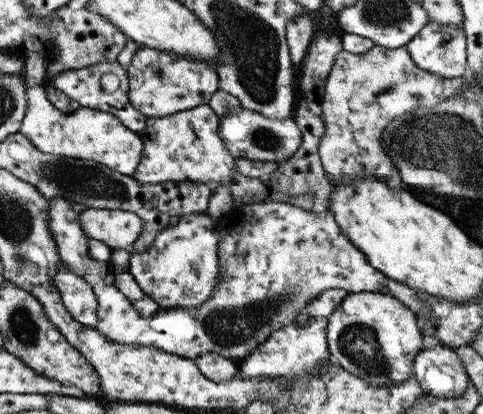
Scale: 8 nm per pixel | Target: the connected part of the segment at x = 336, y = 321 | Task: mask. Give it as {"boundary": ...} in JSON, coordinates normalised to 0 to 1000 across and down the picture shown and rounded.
{"boundary":[[[723,708],[677,785],[681,870],[766,930],[812,930],[857,911],[859,865],[874,848],[876,802],[865,761],[812,713]]]}

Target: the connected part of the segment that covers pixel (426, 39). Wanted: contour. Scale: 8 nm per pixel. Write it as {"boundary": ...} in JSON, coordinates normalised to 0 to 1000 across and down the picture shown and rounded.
{"boundary":[[[888,51],[839,114],[861,157],[911,186],[957,186],[965,174],[967,82],[959,65]]]}

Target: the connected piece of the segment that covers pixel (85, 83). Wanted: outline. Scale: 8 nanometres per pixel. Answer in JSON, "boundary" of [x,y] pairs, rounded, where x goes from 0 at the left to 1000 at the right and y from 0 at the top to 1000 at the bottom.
{"boundary":[[[242,145],[211,147],[190,159],[137,169],[120,176],[108,188],[108,203],[143,237],[164,246],[170,258],[182,258],[226,271],[248,285],[273,316],[294,319],[300,307],[304,283],[288,266],[282,266],[267,246],[267,193],[263,167]]]}

